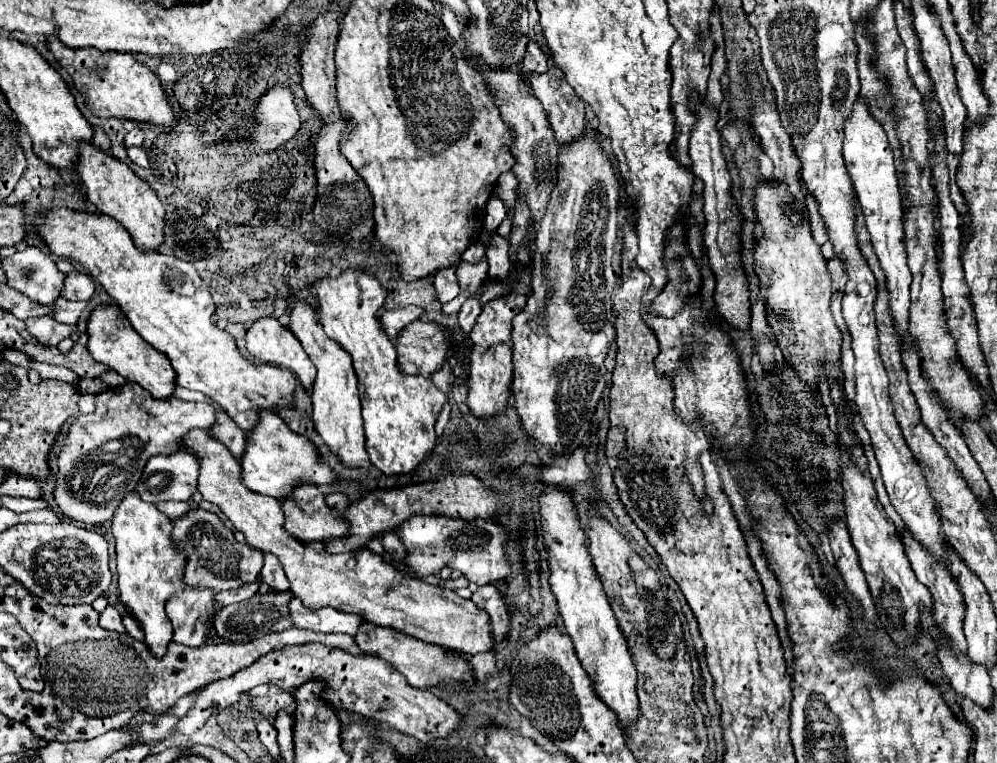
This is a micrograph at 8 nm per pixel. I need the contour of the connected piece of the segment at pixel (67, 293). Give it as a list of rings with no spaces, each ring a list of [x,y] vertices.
[[[69,272],[65,278],[65,286],[61,290],[61,296],[67,300],[89,300],[95,292],[93,278],[85,272]]]

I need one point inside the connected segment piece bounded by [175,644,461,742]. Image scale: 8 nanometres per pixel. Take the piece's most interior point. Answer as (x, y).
(363, 684)

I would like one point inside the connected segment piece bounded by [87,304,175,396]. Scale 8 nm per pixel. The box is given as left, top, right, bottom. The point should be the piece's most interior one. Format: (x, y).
(113, 341)

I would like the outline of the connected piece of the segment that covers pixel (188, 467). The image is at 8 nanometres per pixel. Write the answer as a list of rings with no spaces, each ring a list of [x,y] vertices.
[[[187,450],[173,452],[169,456],[151,456],[141,484],[137,484],[137,494],[145,502],[163,502],[163,500],[189,500],[197,490],[199,460]]]

